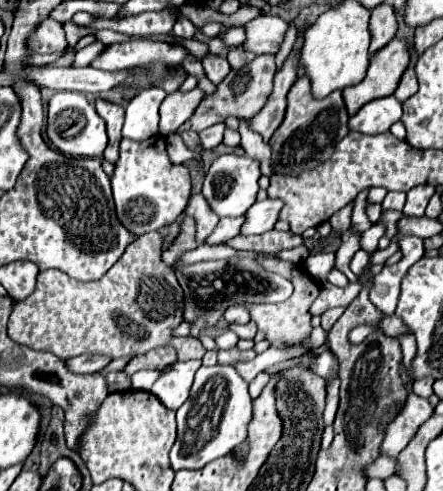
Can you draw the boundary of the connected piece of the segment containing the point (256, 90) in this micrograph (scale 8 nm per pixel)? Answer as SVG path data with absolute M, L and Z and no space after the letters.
M259 55L251 63L247 63L243 69L229 71L229 75L217 85L217 91L203 97L203 101L195 109L193 117L189 121L185 121L185 125L182 125L177 133L190 129L199 133L215 123L225 123L227 117L251 119L263 107L265 97L269 97L269 93L273 89L273 77L275 77L275 57L271 57L271 55Z

